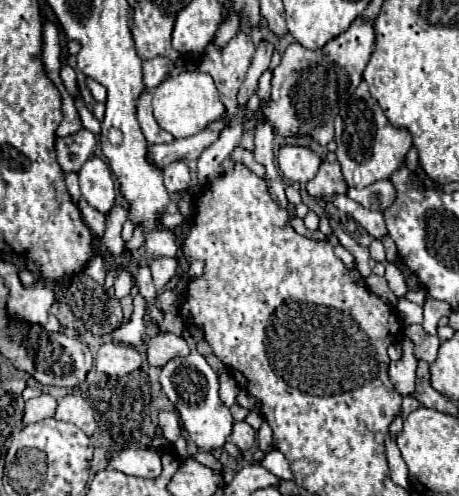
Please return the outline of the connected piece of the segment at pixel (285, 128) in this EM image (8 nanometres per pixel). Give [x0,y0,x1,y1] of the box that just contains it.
[255,16,373,146]

